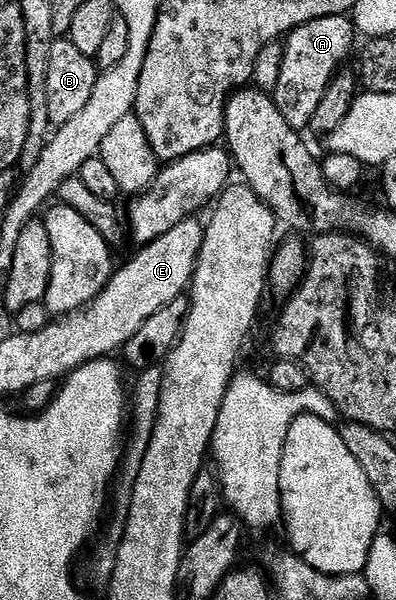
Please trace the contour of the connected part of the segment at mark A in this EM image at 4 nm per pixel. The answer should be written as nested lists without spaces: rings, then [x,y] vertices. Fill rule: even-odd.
[[[336,16],[335,18],[319,18],[315,22],[307,22],[290,32],[284,41],[283,70],[279,70],[279,82],[277,88],[271,93],[277,108],[287,118],[287,122],[295,129],[308,129],[311,122],[311,114],[319,106],[319,98],[327,90],[327,86],[333,81],[333,77],[342,71],[345,59],[353,52],[353,36],[355,37],[355,25],[349,16]]]

